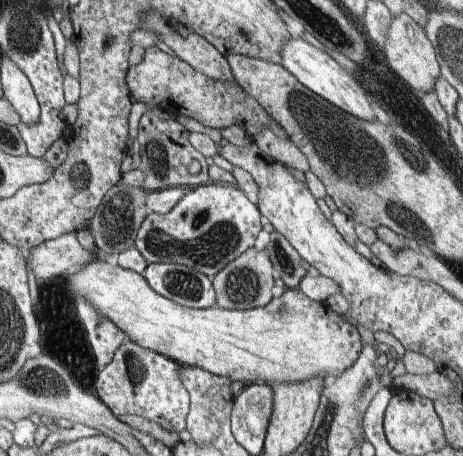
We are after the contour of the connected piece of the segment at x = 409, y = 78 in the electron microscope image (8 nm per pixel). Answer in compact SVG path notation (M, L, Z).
M401 13L393 18L383 52L390 69L412 90L416 90L418 94L435 91L436 82L441 76L435 44L433 39L426 37L424 28L414 22L408 14Z

